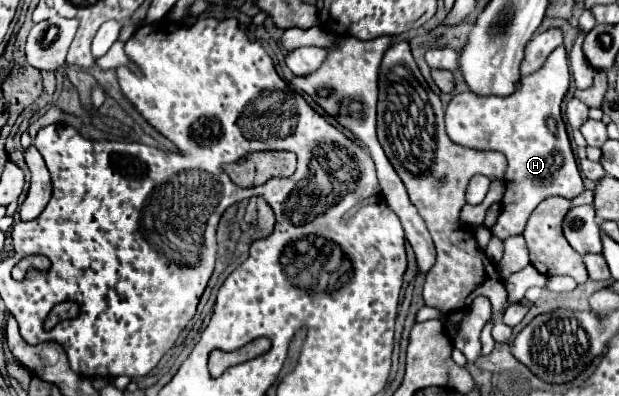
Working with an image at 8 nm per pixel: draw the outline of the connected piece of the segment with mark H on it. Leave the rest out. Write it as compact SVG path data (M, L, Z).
M560 46L548 56L540 70L522 78L522 86L516 94L506 98L478 98L470 92L464 92L456 94L446 108L446 134L452 142L472 150L496 150L506 156L506 192L500 202L500 216L490 228L490 232L500 240L522 234L530 214L544 198L564 196L572 200L584 192L584 184L560 114L560 104L568 92L568 84L568 56L564 46Z

